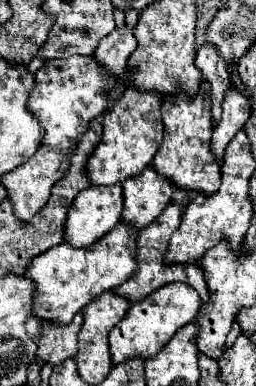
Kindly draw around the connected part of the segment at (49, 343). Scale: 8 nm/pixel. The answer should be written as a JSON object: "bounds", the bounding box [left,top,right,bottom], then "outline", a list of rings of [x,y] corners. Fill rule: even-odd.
{"bounds":[38,313,84,365],"outline":[[[76,313],[68,325],[58,325],[52,321],[44,321],[42,337],[38,341],[38,353],[44,353],[42,361],[50,365],[58,365],[68,357],[76,355],[76,335],[84,323],[84,313]]]}

